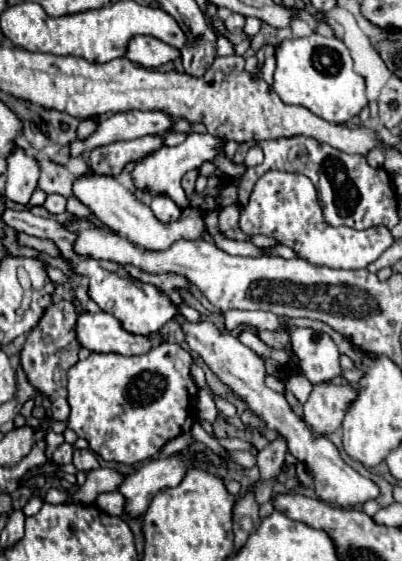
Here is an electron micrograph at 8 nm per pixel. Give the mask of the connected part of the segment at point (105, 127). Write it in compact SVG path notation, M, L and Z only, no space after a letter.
M125 111L115 113L101 121L95 133L85 141L71 143L71 157L79 155L83 149L91 151L101 145L109 145L121 139L137 139L143 135L163 135L171 131L173 119L161 111Z

